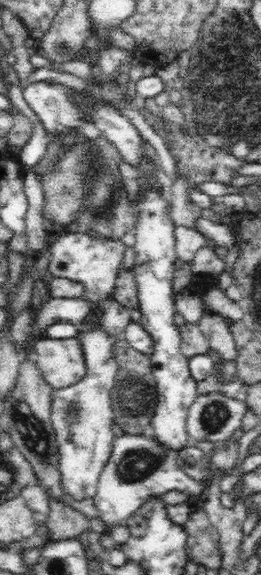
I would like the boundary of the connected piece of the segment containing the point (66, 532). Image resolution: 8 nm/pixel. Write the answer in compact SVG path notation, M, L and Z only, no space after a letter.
M48 497L50 513L46 521L46 528L50 532L52 540L72 539L84 535L89 529L96 533L103 533L107 529L106 524L98 517L86 518L86 516L74 510L65 501L57 501Z

